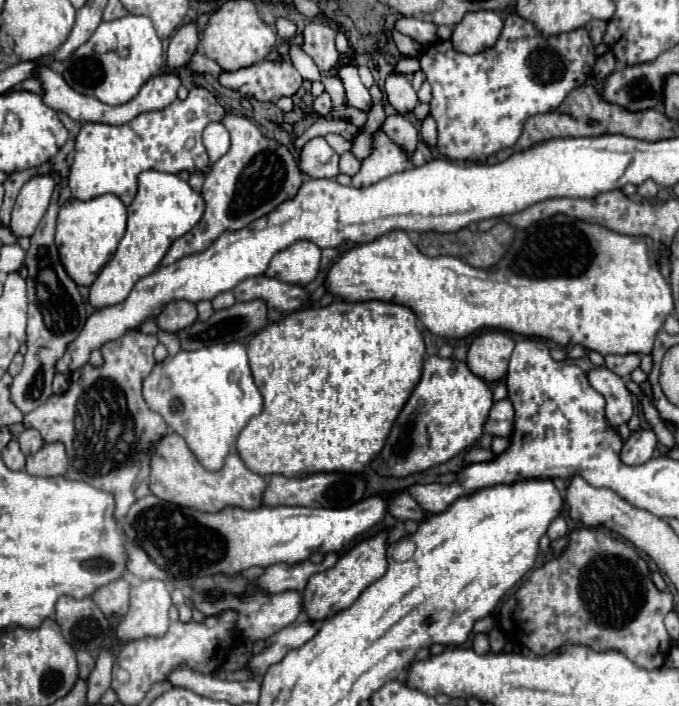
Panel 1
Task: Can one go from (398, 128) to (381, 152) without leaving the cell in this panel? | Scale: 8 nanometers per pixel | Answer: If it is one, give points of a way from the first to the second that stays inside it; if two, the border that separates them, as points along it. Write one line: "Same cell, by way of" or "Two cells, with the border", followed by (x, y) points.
Two cells, with the border (381, 129), (387, 136), (391, 137), (392, 141), (395, 141), (395, 144), (398, 144), (410, 153), (415, 151), (420, 139)

